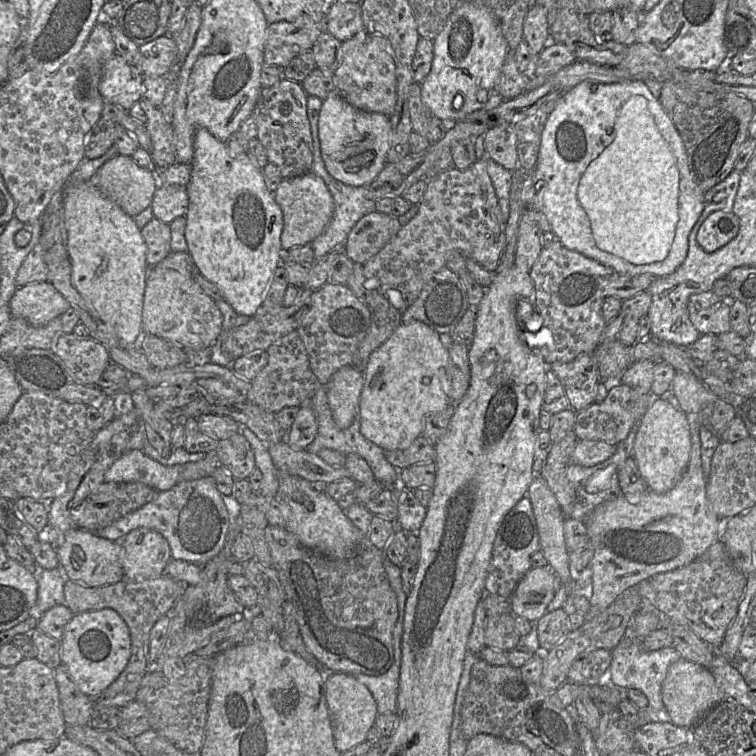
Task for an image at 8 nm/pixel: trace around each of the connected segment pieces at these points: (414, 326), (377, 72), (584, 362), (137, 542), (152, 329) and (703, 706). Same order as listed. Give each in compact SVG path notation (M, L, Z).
M414 320L410 323L401 323L392 335L380 347L372 352L368 364L364 369L364 386L360 396L361 434L382 450L402 450L410 446L413 441L423 434L423 419L428 414L445 410L452 403L449 395L447 394L446 369L448 363L448 343L444 336L441 336L438 332L421 321Z
M366 27L341 45L342 61L332 75L336 91L357 109L390 117L396 105L396 66L390 42Z
M582 353L566 363L554 362L549 368L562 383L570 407L574 411L581 411L595 402L600 375L593 353Z
M137 528L123 537L124 578L142 581L163 575L163 570L172 559L166 538L148 528Z
M160 266L149 268L146 277L142 325L146 334L152 334L179 345L184 350L202 350L216 345L224 330L223 317L216 302L197 284L194 277L186 277L176 270Z
M684 658L671 664L662 683L662 700L674 725L694 728L714 706L727 699L706 667Z

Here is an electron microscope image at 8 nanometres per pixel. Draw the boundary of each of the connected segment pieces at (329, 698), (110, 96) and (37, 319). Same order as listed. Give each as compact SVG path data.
M328 672L325 679L325 696L334 726L334 743L340 753L366 741L370 728L379 715L377 703L369 689L354 675Z
M115 54L103 66L99 92L104 101L128 112L144 93L144 75Z
M48 281L18 287L10 299L10 313L33 327L46 325L69 308L69 302Z

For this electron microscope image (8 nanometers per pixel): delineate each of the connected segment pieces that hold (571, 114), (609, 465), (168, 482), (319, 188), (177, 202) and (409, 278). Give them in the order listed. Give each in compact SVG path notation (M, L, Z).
M640 79L611 84L586 80L564 92L548 116L541 136L537 162L531 174L537 192L537 204L563 246L613 268L621 275L652 274L660 277L673 274L687 256L689 234L705 206L705 193L699 189L690 173L684 142L679 131L659 99L649 90L644 80Z
M637 421L628 436L616 445L615 453L606 461L591 467L584 467L573 463L569 464L567 468L567 477L576 491L576 501L570 515L571 519L585 523L596 507L605 501L622 495L618 479L619 470L624 462L633 456L633 445L639 426L640 421Z
M142 450L124 452L105 472L104 482L142 482L154 490L166 491L181 481L197 480L211 476L219 466L220 459L215 451L208 452L204 459L176 465L163 465L147 456Z
M311 172L283 179L274 197L283 212L281 246L286 251L311 244L328 226L334 213L334 201L329 189L322 178Z
M159 184L150 207L156 219L170 224L174 219L185 216L188 205L189 197L186 187Z
M485 155L477 159L466 170L452 167L431 177L416 215L403 225L376 255L363 264L367 279L379 278L381 286L378 292L384 297L388 289L393 290L400 295L408 307L417 299L424 284L431 276L445 266L447 254L455 250L460 251L465 258L475 260L493 274L496 272L505 245L506 225L503 222L498 198L487 171L489 159Z

